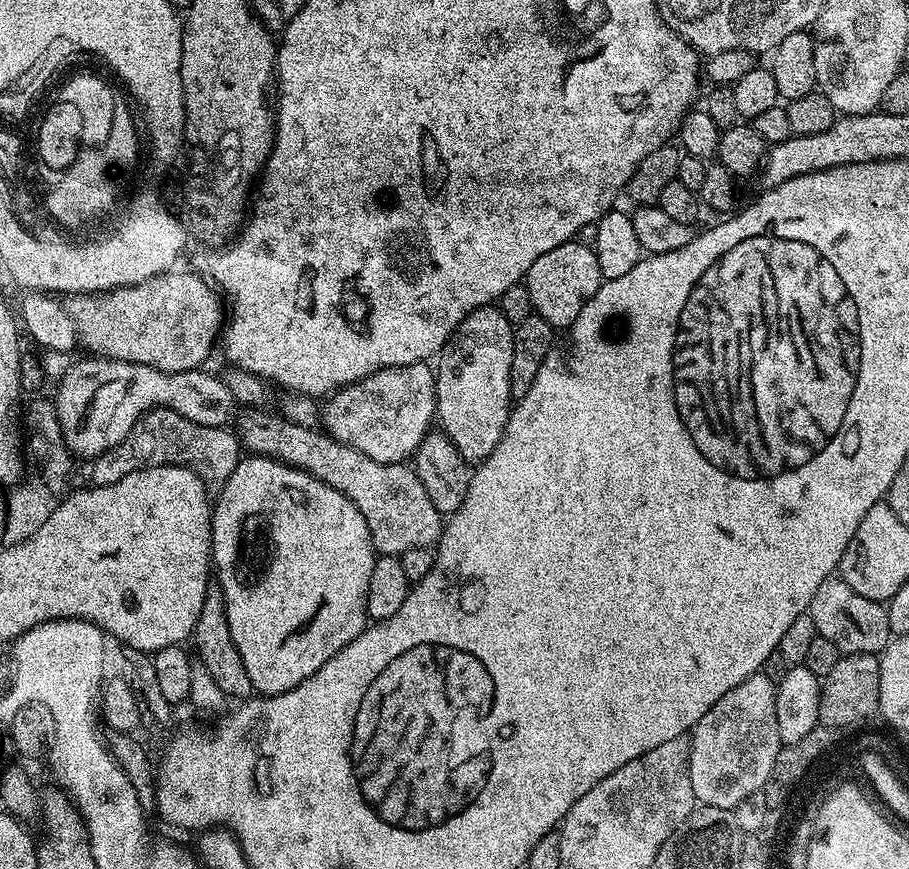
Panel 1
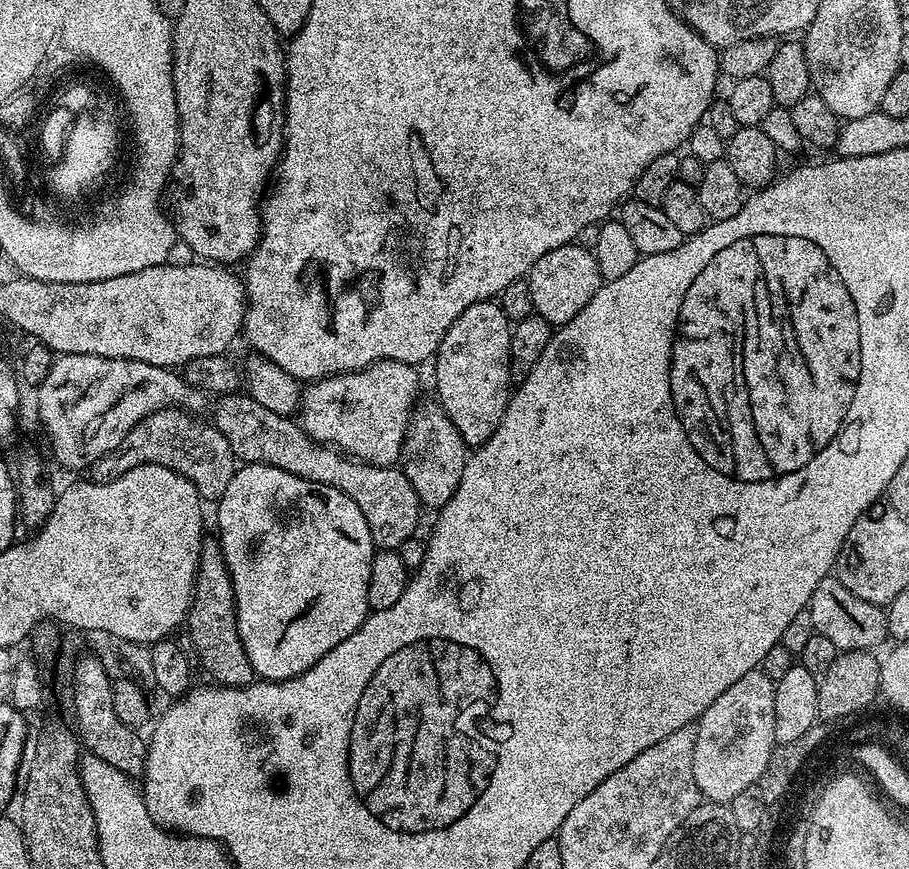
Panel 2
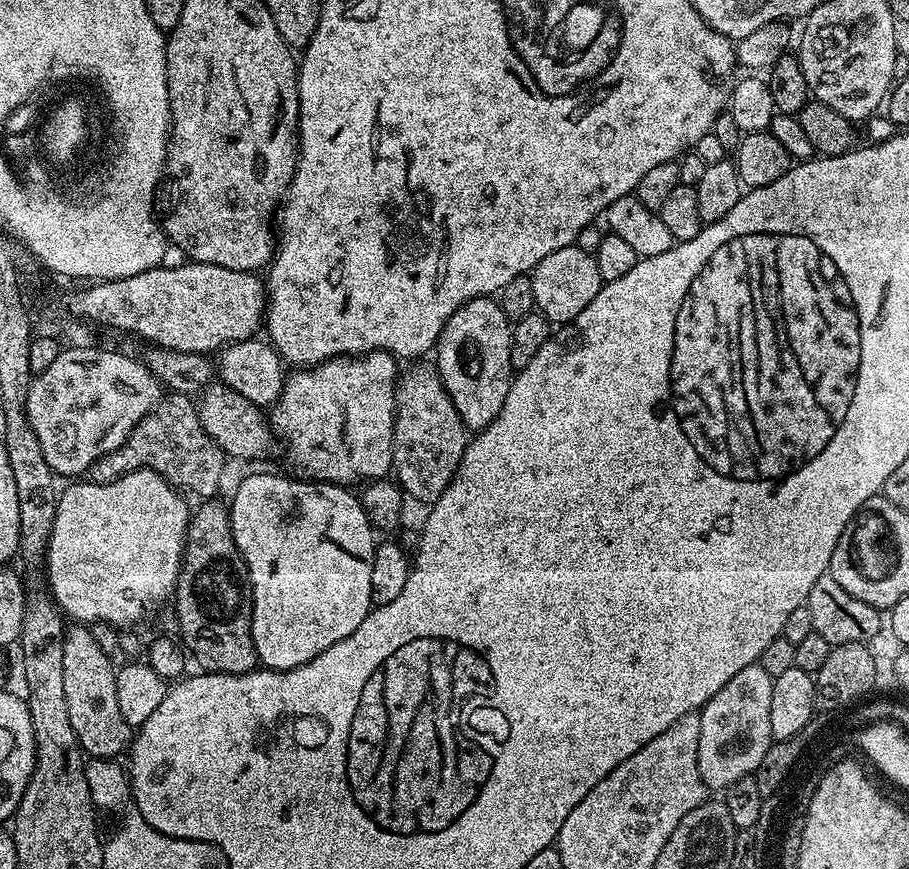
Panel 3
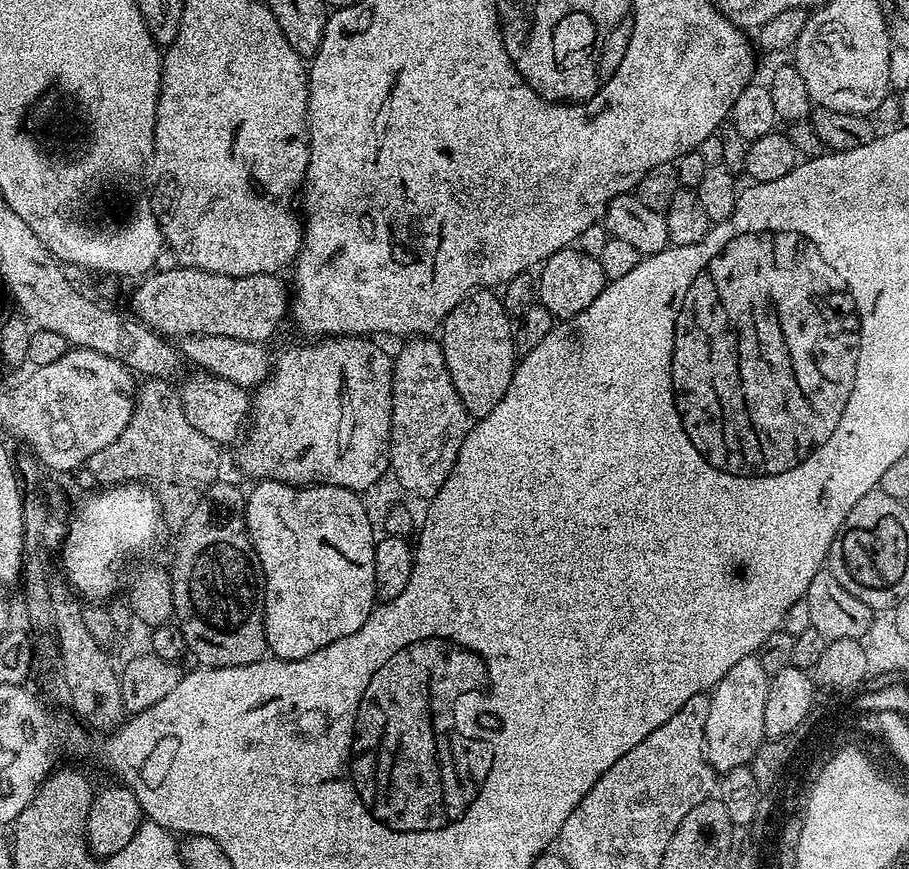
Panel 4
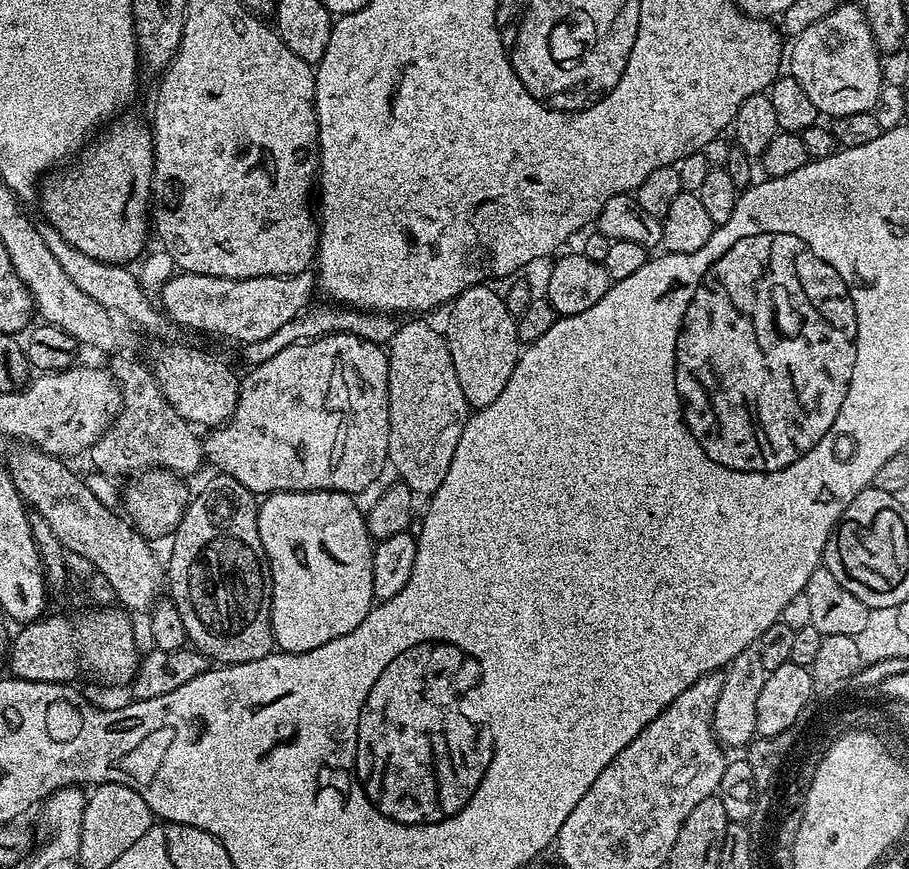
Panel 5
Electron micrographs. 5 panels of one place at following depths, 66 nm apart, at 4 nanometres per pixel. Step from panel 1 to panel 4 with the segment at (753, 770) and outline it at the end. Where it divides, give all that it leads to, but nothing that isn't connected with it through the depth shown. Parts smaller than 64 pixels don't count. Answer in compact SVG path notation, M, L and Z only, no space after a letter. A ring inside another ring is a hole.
M759 655L742 658L730 668L712 690L707 701L707 720L704 727L705 752L712 767L726 773L747 765L765 740L766 695L771 677L762 667Z

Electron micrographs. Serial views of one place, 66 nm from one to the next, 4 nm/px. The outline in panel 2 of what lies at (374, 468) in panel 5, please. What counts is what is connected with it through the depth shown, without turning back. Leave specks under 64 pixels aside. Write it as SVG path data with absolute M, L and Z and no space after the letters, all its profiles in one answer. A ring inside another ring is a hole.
M379 360L356 372L343 372L309 383L303 389L299 402L299 407L304 412L304 431L319 444L335 446L344 455L363 460L365 464L383 468L395 465L401 459L409 420L418 400L416 391L420 388L420 376L416 372L419 371L411 364L403 364L397 360Z

